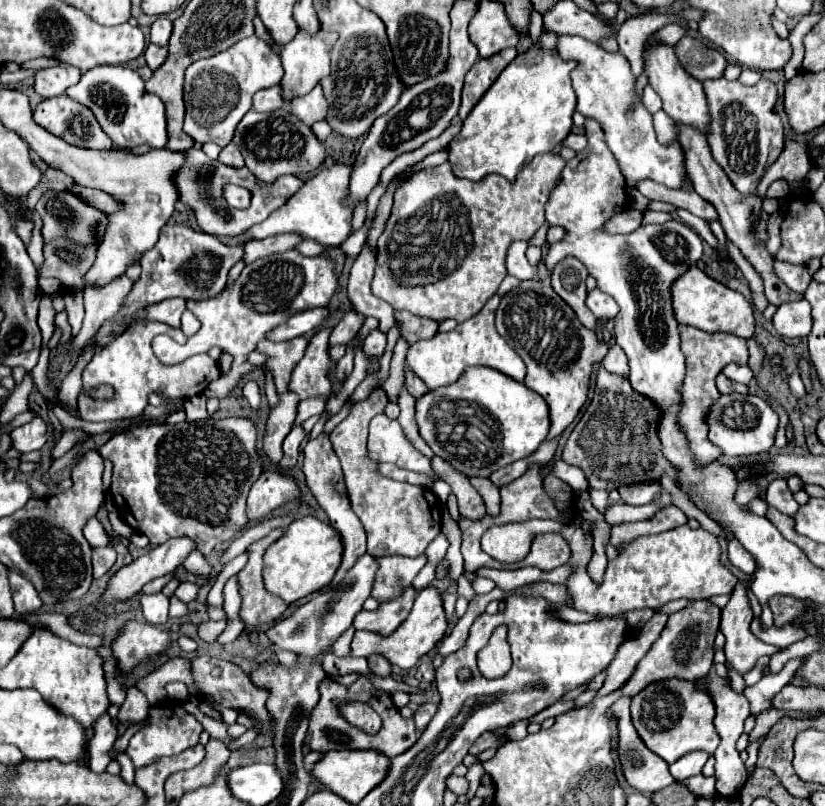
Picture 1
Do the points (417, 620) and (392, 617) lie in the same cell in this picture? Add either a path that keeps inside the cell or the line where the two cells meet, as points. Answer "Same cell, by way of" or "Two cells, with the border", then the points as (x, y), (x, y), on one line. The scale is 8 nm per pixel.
Two cells, with the border (357, 630), (369, 631), (370, 633), (381, 635), (381, 638), (388, 638), (388, 635), (394, 633), (408, 618), (417, 592)

